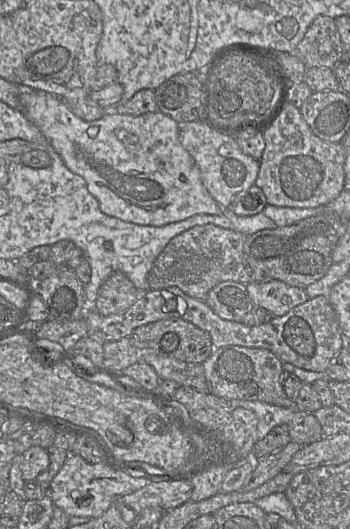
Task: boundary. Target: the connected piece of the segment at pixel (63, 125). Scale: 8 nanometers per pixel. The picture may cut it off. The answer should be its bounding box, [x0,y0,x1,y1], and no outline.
[20,86,223,226]

